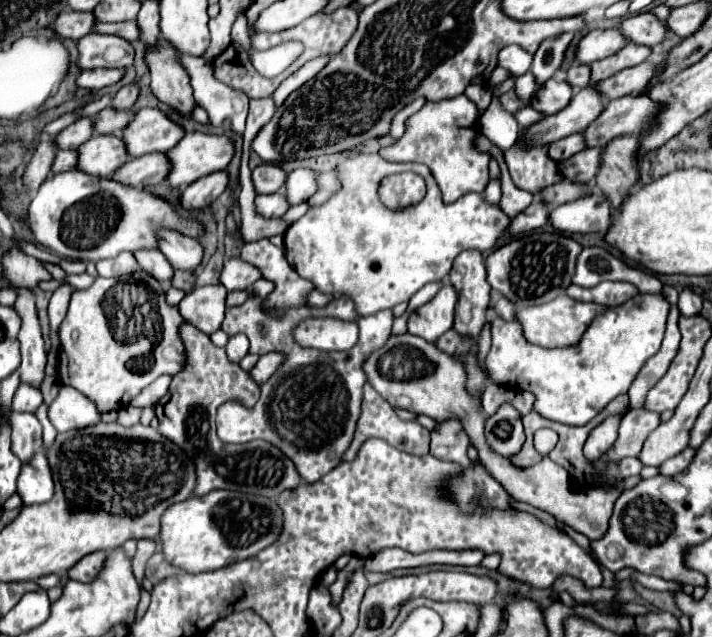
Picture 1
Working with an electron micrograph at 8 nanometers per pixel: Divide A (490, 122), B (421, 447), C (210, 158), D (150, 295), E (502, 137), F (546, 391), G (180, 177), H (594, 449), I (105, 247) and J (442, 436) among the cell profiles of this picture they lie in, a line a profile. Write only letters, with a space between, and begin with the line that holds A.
A E
B
C G
D
F
H
I
J

